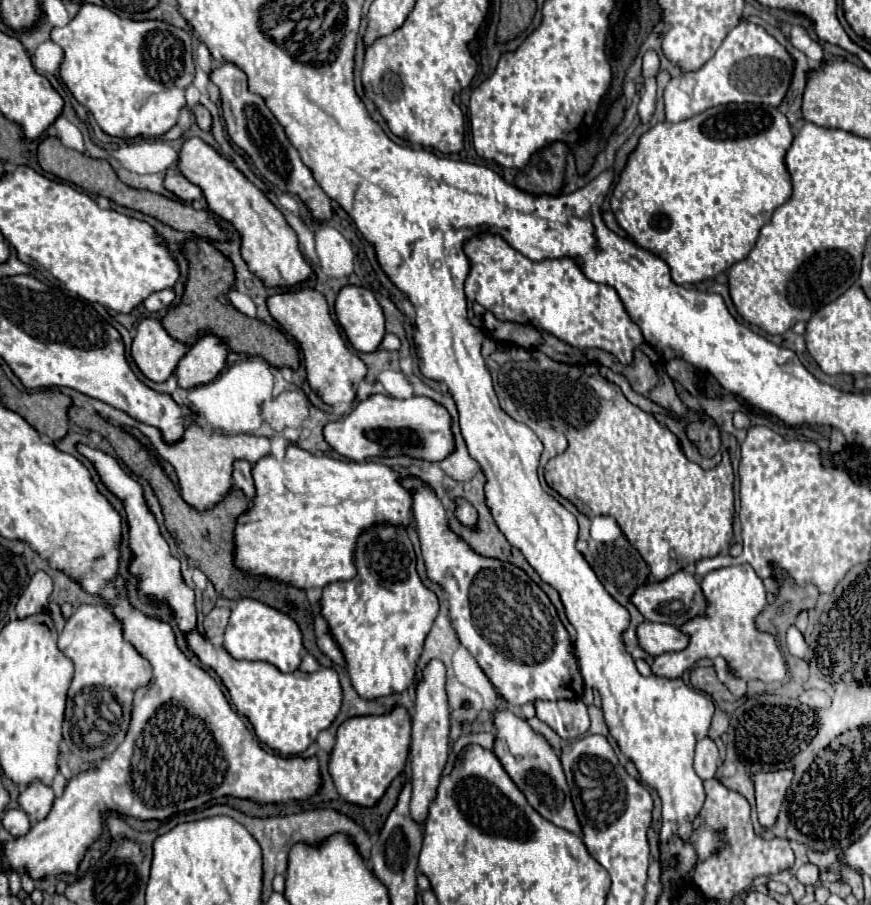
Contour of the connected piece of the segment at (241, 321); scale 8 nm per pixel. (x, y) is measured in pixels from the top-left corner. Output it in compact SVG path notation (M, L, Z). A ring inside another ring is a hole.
M187 238L183 244L183 254L189 264L189 274L185 282L185 292L173 310L169 310L161 318L161 326L179 342L191 346L193 344L193 326L195 326L195 340L201 334L215 334L219 336L233 352L257 354L265 358L275 368L297 368L299 366L299 352L297 348L273 326L263 324L257 318L249 318L233 308L227 300L227 292L233 284L233 264L209 242L203 238Z

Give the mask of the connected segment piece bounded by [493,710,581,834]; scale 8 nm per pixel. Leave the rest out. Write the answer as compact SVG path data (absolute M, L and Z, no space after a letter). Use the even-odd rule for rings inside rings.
M501 710L495 714L497 724L497 740L495 740L495 754L501 760L505 772L511 776L511 780L521 788L529 804L551 824L565 828L573 834L581 834L581 826L577 824L575 808L571 802L569 786L565 782L565 774L561 768L561 762L549 742L533 732L529 724L521 718L517 718L511 710Z

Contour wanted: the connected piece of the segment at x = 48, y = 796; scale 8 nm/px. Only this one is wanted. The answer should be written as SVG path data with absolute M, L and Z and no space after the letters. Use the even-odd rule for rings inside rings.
M33 782L21 790L19 806L23 812L27 812L27 816L43 820L51 812L53 800L55 800L55 792L51 786L41 784L41 782Z

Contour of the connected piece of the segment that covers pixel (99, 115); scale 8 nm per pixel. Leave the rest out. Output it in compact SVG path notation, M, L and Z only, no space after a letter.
M83 4L77 16L63 28L53 28L51 40L63 48L61 80L71 94L97 120L101 130L117 138L157 138L175 126L179 110L185 106L185 88L195 78L191 36L161 20L121 18L105 6Z

